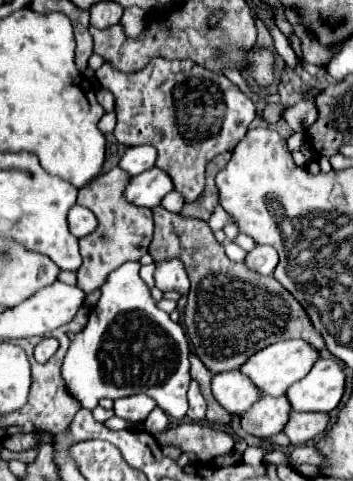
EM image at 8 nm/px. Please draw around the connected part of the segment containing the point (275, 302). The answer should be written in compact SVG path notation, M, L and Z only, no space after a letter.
M162 206L152 212L156 230L148 250L156 262L166 258L178 258L184 262L192 282L184 310L184 324L196 356L212 374L236 370L248 360L248 356L280 340L302 338L318 350L326 346L320 332L308 322L308 314L300 302L276 278L262 276L250 270L244 262L232 262L206 222L172 214Z

